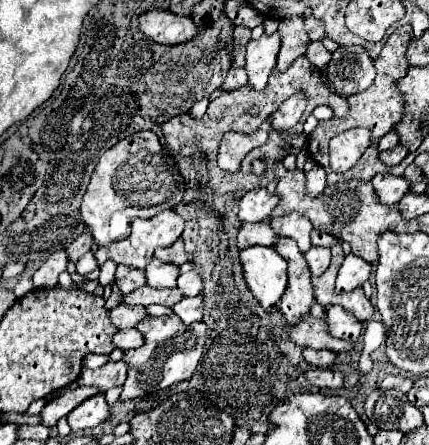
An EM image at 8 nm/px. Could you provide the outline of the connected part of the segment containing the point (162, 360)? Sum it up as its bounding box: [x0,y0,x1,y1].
[119,314,205,400]

